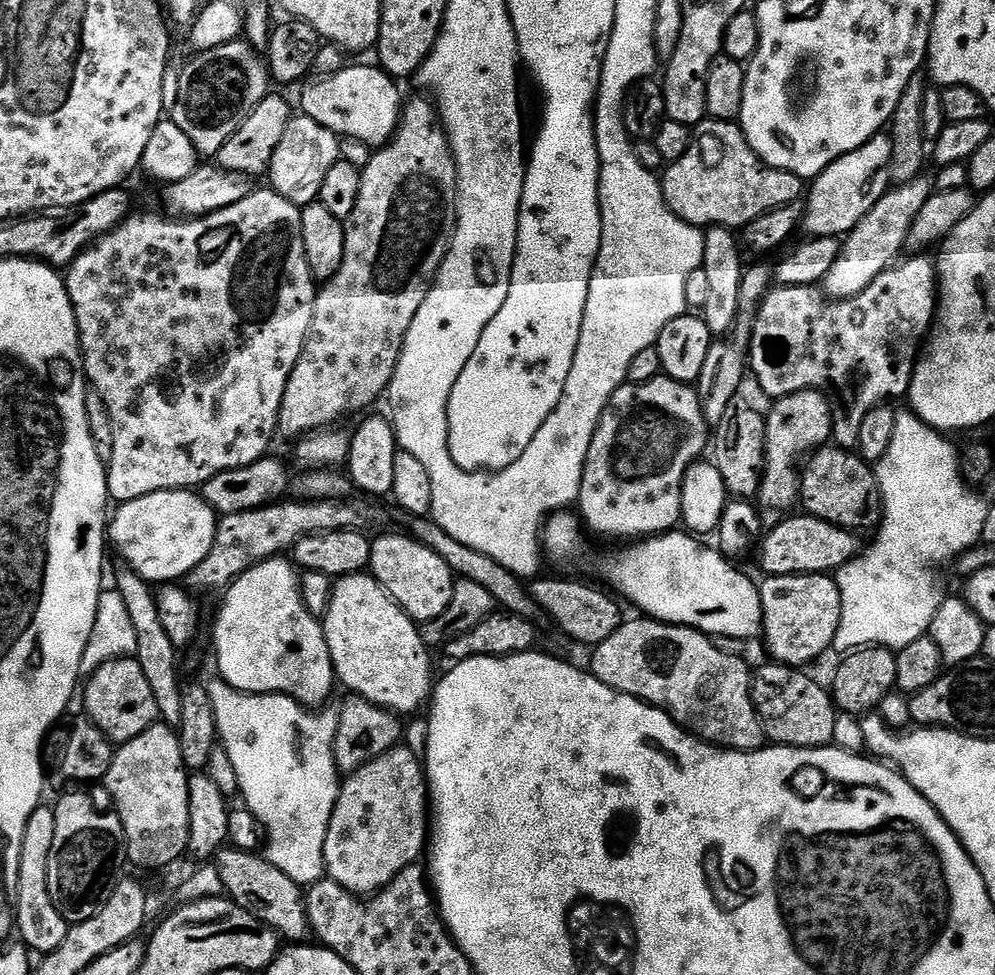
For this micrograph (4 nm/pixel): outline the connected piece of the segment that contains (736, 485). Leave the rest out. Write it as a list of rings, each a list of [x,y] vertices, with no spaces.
[[[737,398],[726,406],[722,422],[714,426],[714,439],[710,444],[710,460],[715,464],[726,490],[736,498],[755,497],[760,488],[760,475],[764,473],[764,421],[743,398]]]

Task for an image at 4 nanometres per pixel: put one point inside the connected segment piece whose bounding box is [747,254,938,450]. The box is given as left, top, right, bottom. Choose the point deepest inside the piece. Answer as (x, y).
(860, 352)

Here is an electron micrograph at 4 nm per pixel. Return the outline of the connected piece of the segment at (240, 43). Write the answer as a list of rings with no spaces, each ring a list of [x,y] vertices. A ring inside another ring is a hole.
[[[243,38],[226,42],[226,46],[214,46],[214,50],[195,53],[191,58],[184,69],[179,69],[178,94],[170,106],[170,119],[194,142],[201,157],[214,158],[226,138],[242,126],[250,110],[269,95],[268,66],[265,57]]]

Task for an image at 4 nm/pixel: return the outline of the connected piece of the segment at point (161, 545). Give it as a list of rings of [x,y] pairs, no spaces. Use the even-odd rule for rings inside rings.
[[[171,488],[169,492],[155,492],[142,498],[134,498],[120,504],[117,509],[116,513],[111,513],[107,539],[111,547],[112,544],[116,547],[117,554],[128,563],[125,565],[153,586],[183,581],[194,570],[194,566],[198,566],[198,562],[202,562],[202,558],[210,554],[210,546],[214,546],[218,513],[195,491]]]

